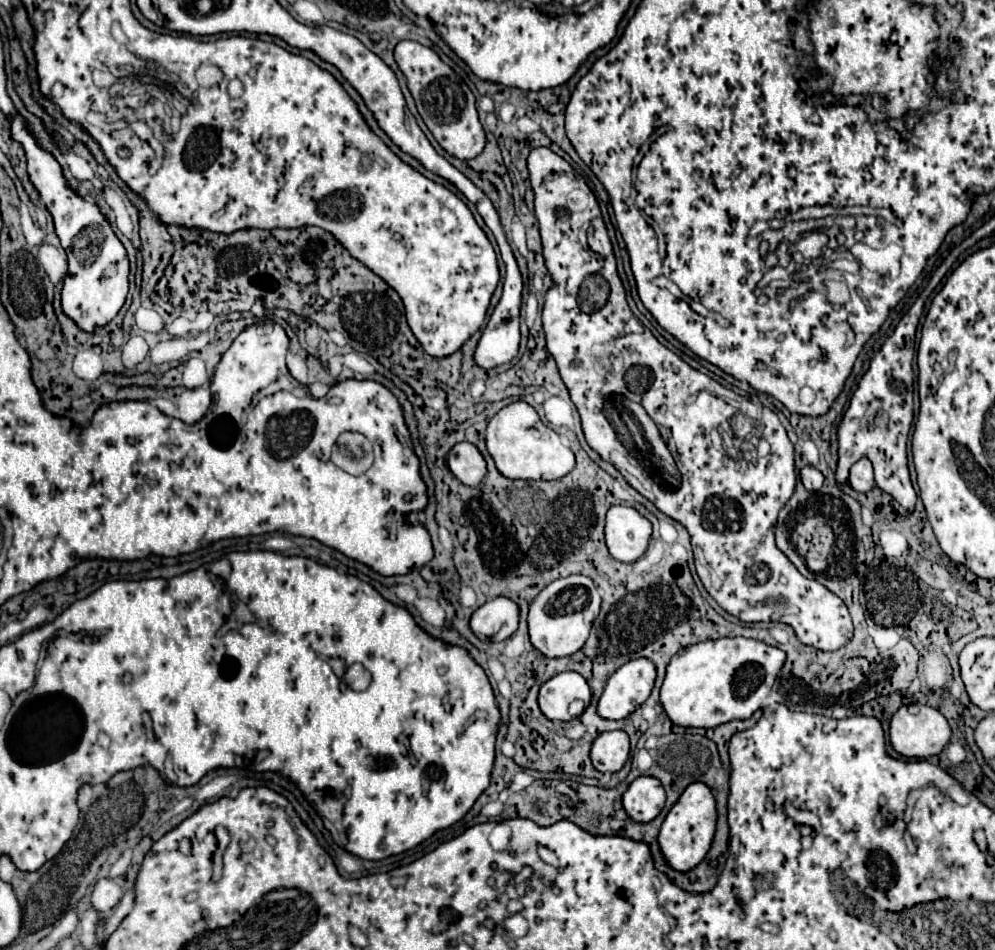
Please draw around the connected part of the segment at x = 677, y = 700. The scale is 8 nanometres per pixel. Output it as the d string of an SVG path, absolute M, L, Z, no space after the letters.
M719 638L683 648L667 666L661 704L673 724L715 728L729 720L751 718L763 706L787 654L753 638Z

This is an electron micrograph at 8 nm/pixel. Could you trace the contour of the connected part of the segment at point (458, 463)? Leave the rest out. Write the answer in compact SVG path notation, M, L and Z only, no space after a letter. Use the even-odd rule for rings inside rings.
M459 442L449 452L449 468L467 486L477 486L487 474L487 462L471 442Z

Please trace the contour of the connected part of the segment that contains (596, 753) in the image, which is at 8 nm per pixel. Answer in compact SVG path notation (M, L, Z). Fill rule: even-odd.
M623 730L603 732L591 748L591 762L599 772L619 772L629 758L629 736Z

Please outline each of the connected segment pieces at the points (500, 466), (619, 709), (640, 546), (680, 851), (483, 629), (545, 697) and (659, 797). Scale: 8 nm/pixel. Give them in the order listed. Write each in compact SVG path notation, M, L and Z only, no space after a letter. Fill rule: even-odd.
M523 400L505 406L489 420L485 442L497 464L497 470L513 480L559 480L575 468L575 454L571 448L565 446L559 434L547 428L535 408Z
M649 658L623 664L607 682L597 712L609 720L623 720L641 706L655 684L657 670Z
M611 506L607 512L605 540L615 560L635 562L651 540L651 522L631 506Z
M703 782L689 784L681 798L675 802L675 806L669 810L659 832L659 846L669 866L679 872L693 870L711 848L715 824L717 824L717 804L711 788Z
M497 596L485 602L471 616L471 628L481 640L491 640L495 634L499 642L507 640L519 628L519 606L507 596Z
M561 672L545 682L539 690L539 706L543 714L553 722L573 720L569 714L569 704L573 700L591 702L591 690L585 678L577 672Z
M655 776L635 778L623 794L625 812L635 822L651 822L665 804L665 790Z

